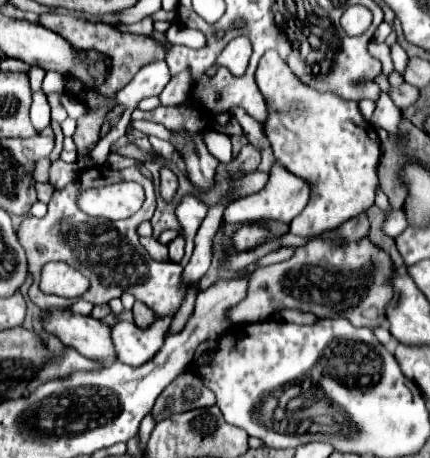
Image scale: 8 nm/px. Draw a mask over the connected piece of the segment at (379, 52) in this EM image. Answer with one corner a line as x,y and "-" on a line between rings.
371,42
369,50
371,50
371,54
373,54
377,60
381,60
383,72
385,72
385,74
391,74
393,62
391,62
391,58
389,58
389,46
387,46
387,44
375,44
375,42

